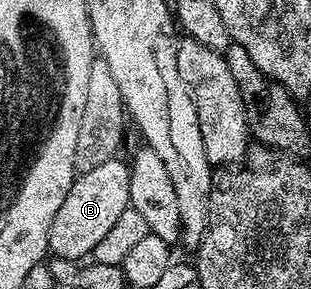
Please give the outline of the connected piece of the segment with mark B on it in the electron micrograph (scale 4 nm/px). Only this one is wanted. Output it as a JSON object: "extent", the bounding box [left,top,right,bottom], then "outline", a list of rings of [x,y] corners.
{"extent":[48,160,130,262],"outline":[[[120,160],[101,163],[91,171],[79,174],[72,182],[70,191],[66,191],[66,199],[62,199],[62,207],[58,207],[58,215],[54,215],[54,223],[50,223],[48,252],[52,257],[77,262],[87,258],[110,232],[110,227],[114,227],[122,211],[130,208],[129,162]]]}

